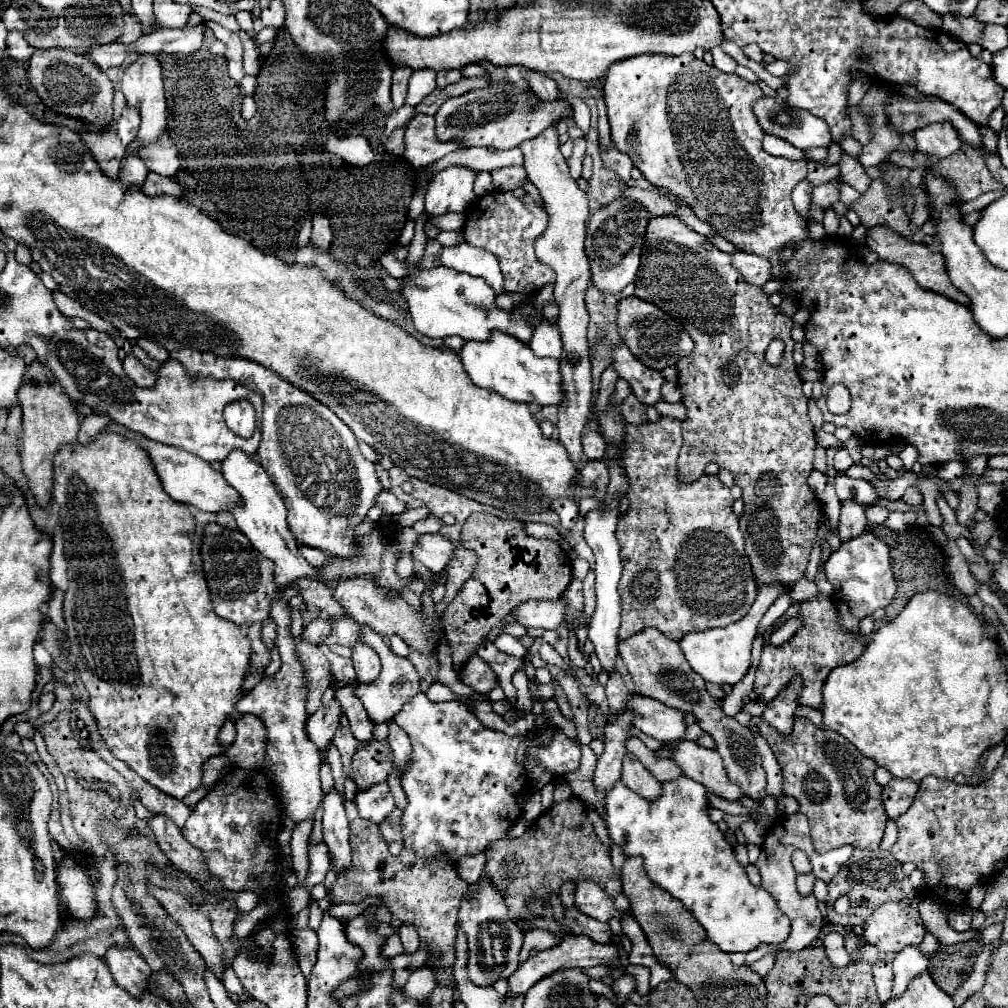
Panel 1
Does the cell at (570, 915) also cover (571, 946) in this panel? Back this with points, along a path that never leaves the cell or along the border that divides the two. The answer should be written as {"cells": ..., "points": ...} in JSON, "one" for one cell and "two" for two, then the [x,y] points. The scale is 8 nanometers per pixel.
{"cells":"two","points":[[574,933],[576,935],[586,936],[587,938],[590,938],[590,941],[596,942],[598,945],[608,945],[608,943],[612,941]]}

